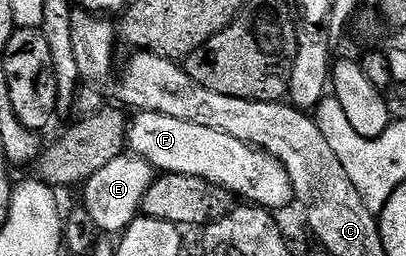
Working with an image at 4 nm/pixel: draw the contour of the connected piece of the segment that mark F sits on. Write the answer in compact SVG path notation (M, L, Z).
M136 111L127 125L127 148L134 155L140 156L142 160L148 160L151 167L160 173L205 178L217 186L226 188L236 197L243 196L239 198L261 208L268 210L287 208L295 200L295 191L291 185L287 167L280 160L237 138L229 138L229 134L221 134L221 130L209 130L209 126L197 126L194 122L181 122L181 118L169 118L169 114Z

